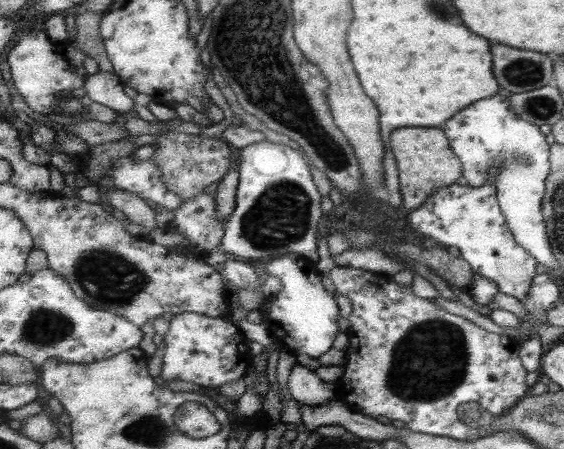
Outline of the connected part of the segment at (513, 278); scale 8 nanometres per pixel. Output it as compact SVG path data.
M496 160L494 166L488 170L488 175L490 176L488 183L482 187L475 188L469 184L463 186L455 183L451 186L440 188L423 204L423 208L417 208L417 210L408 214L408 222L414 230L430 236L443 244L443 246L456 246L460 250L461 256L472 266L474 272L496 282L500 292L503 292L503 294L508 294L523 302L530 295L534 278L542 270L540 262L516 239L500 208L496 178L503 166L504 162Z

